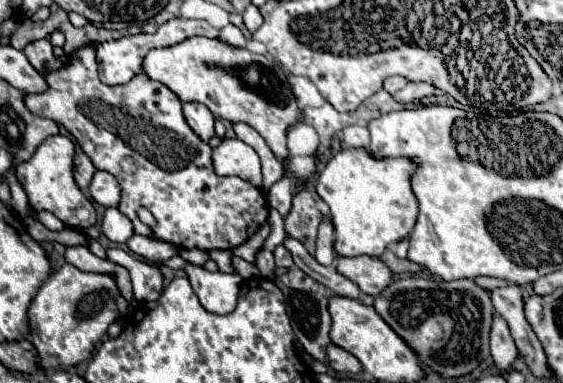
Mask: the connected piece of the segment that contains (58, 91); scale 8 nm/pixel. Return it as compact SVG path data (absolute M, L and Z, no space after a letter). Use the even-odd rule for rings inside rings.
M84 46L72 54L70 64L62 70L44 76L48 90L42 94L26 94L26 106L40 116L52 118L62 124L90 156L96 170L106 170L116 176L122 186L122 200L118 210L128 216L134 224L134 234L148 236L160 242L174 244L178 248L200 248L200 250L232 250L250 238L268 218L268 202L264 194L242 178L218 176L212 166L212 148L200 140L188 126L182 114L182 102L160 82L140 74L124 86L106 86L98 80L96 46ZM144 206L156 218L156 226L150 228L138 220L136 210Z

